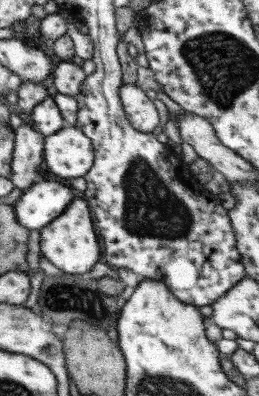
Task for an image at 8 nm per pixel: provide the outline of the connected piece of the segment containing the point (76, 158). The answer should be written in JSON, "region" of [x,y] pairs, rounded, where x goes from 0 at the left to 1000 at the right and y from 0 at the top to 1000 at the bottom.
{"region":[[[255,318],[178,348],[170,399],[197,447],[263,457],[328,449],[363,424],[371,396],[351,348],[293,318]]]}

